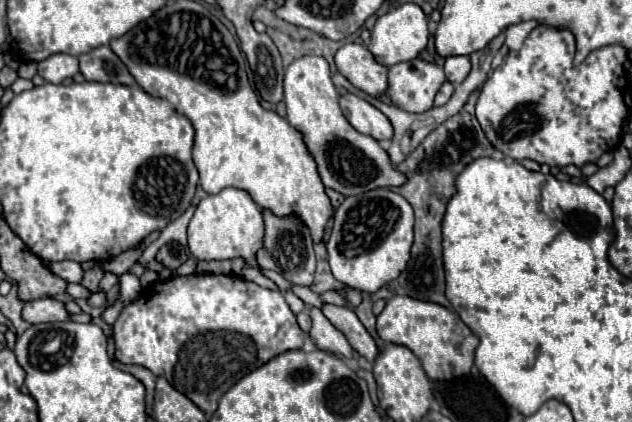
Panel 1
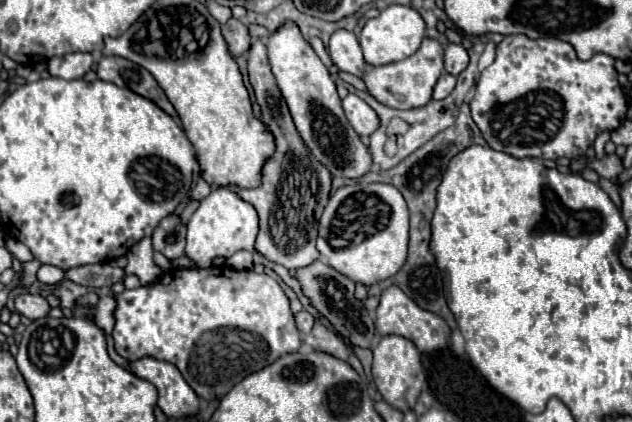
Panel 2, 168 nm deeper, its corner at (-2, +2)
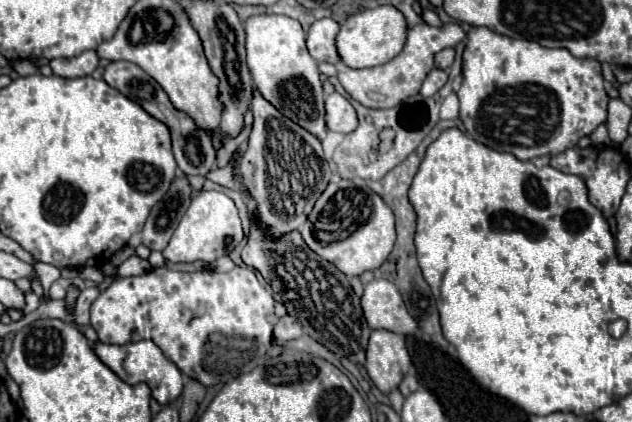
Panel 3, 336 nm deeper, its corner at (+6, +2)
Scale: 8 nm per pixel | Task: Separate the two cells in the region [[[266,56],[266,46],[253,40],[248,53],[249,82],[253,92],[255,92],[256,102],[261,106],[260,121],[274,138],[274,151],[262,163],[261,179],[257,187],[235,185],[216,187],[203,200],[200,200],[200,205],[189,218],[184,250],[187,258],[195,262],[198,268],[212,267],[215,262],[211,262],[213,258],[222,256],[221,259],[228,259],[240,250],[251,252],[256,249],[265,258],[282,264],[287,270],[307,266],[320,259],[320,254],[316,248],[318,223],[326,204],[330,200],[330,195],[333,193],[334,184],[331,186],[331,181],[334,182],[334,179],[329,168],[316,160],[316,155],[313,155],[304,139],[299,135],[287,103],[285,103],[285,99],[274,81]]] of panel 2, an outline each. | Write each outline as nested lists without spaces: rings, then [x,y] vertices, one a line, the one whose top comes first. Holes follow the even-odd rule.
[[[252,41],[248,53],[249,82],[261,106],[262,125],[274,138],[274,151],[262,163],[261,179],[257,187],[225,185],[224,188],[249,202],[258,214],[258,233],[254,249],[268,260],[282,264],[287,270],[307,266],[320,259],[316,248],[319,219],[333,193],[334,179],[328,167],[316,160],[289,113],[287,103],[278,89],[266,58],[266,46]]]
[[[224,187],[212,189],[209,195],[200,200],[200,205],[189,218],[186,231],[184,254],[195,262],[198,268],[212,267],[213,258],[222,256],[228,259],[235,252],[253,251],[258,233],[258,214],[249,202],[244,202],[237,194]]]

